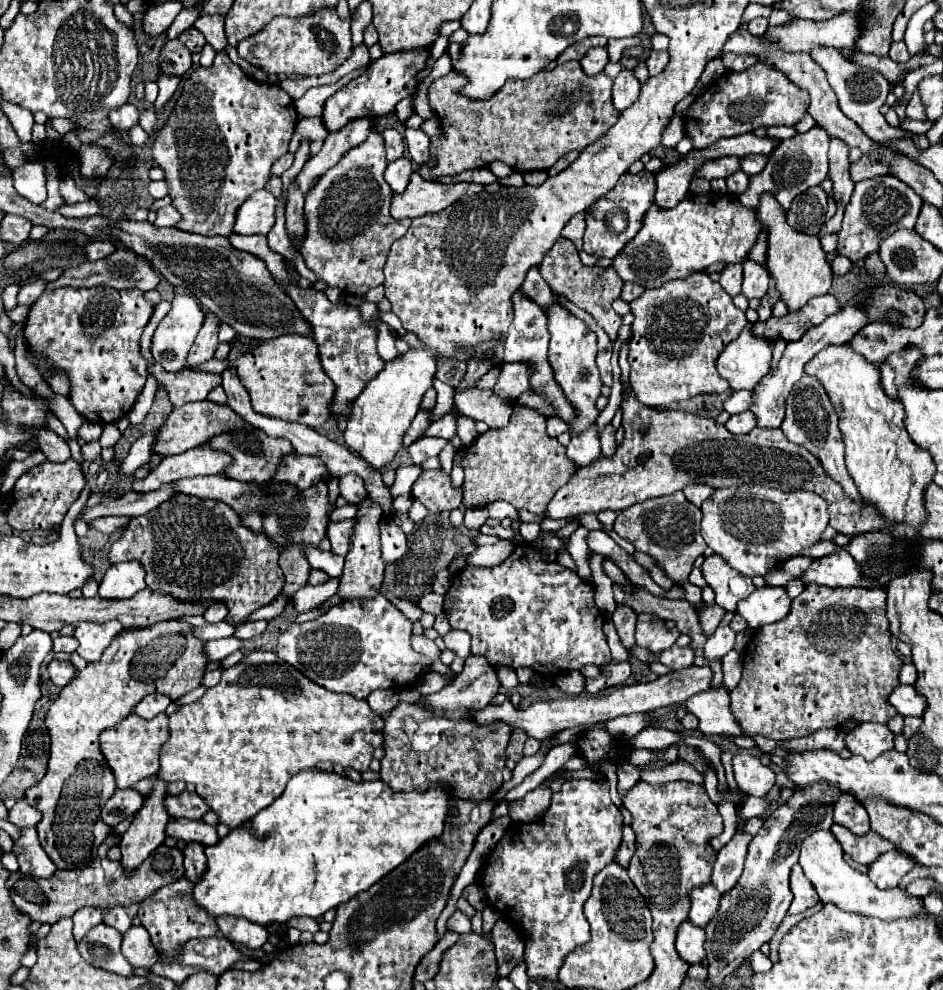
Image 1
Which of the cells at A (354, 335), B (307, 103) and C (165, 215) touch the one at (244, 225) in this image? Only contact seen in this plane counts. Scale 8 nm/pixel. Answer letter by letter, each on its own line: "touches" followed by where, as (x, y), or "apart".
A: touches (248, 235)
B: apart
C: apart

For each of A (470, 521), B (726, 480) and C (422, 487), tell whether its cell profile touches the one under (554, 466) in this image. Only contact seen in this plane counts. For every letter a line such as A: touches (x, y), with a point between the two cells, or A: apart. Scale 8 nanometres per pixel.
A: touches (476, 506)
B: touches (557, 490)
C: touches (461, 496)

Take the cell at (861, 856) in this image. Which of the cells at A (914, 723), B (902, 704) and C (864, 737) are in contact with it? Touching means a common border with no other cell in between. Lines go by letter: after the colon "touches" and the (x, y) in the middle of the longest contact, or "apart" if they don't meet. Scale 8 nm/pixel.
A: apart
B: apart
C: apart

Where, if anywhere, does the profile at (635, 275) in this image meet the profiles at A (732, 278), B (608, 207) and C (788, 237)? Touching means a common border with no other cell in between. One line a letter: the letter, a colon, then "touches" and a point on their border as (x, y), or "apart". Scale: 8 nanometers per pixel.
A: touches (734, 263)
B: touches (636, 234)
C: touches (759, 220)

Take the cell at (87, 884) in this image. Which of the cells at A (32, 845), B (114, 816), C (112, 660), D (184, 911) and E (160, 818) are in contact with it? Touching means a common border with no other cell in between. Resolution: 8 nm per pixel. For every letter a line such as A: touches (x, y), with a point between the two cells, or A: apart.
A: touches (39, 877)
B: apart
C: touches (76, 868)
D: touches (161, 887)
E: touches (140, 864)

